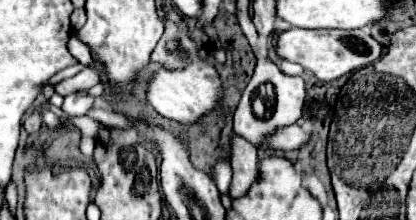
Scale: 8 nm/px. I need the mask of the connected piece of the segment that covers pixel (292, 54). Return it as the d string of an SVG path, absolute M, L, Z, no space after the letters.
M292 28L278 36L278 54L290 62L302 64L322 82L336 80L344 74L374 64L382 54L382 44L364 30L302 30Z

